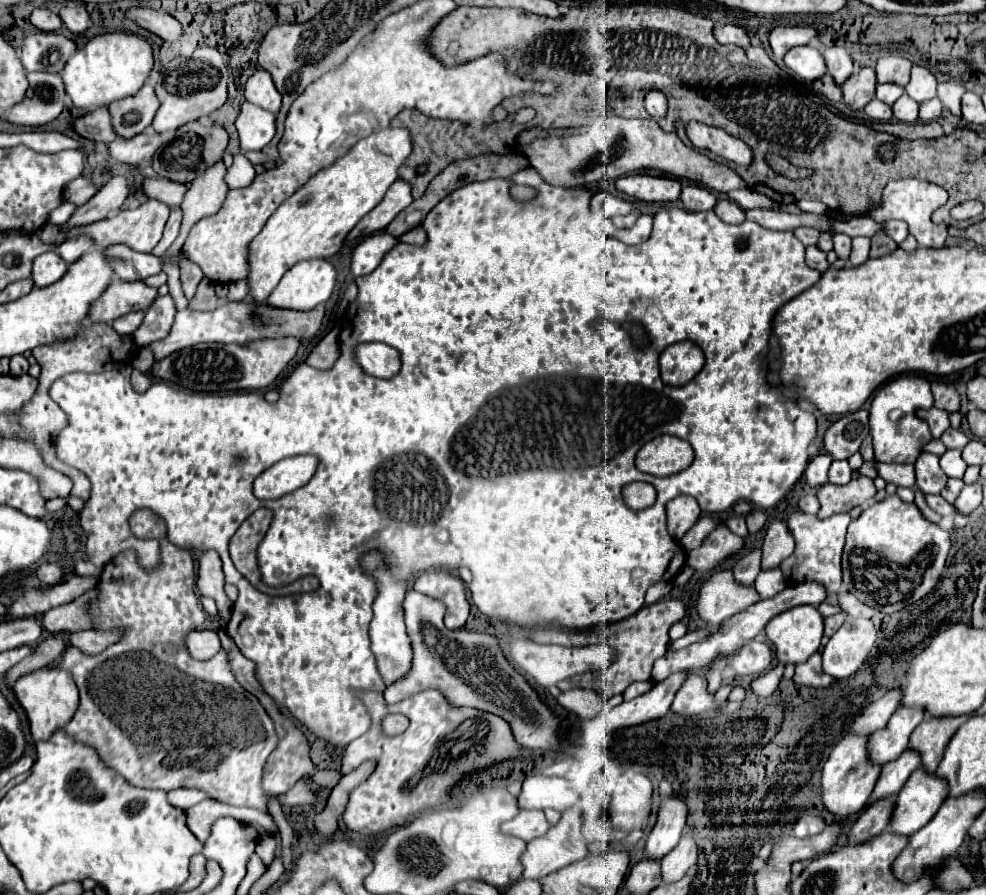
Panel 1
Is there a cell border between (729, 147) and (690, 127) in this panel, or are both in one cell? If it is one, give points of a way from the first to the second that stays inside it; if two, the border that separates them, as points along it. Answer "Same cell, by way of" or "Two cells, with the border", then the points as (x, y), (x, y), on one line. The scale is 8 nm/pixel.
Same cell, by way of (726, 140), (717, 146)

